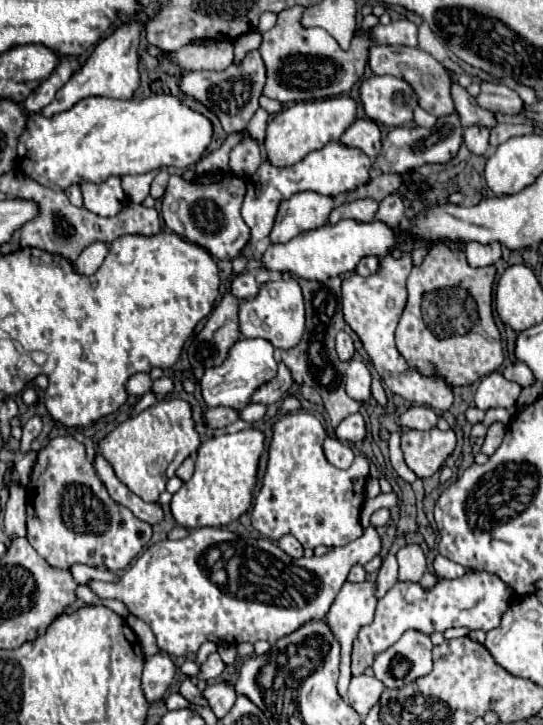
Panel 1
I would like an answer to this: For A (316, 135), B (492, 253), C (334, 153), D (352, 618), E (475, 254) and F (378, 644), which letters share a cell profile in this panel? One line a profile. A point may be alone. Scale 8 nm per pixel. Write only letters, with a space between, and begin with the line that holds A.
A
B E
C
D
F

